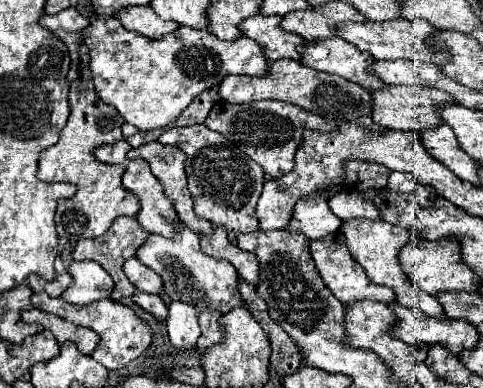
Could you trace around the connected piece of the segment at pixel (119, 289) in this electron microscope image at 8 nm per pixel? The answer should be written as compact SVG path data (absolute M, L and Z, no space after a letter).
M117 217L117 221L109 227L109 231L101 237L95 239L81 239L73 251L73 259L83 259L83 261L95 261L99 263L115 281L113 293L109 295L109 299L119 301L123 297L131 297L135 293L135 287L131 285L131 281L125 277L123 273L123 263L135 255L137 247L147 239L147 231L141 229L141 225L137 225L135 217Z

